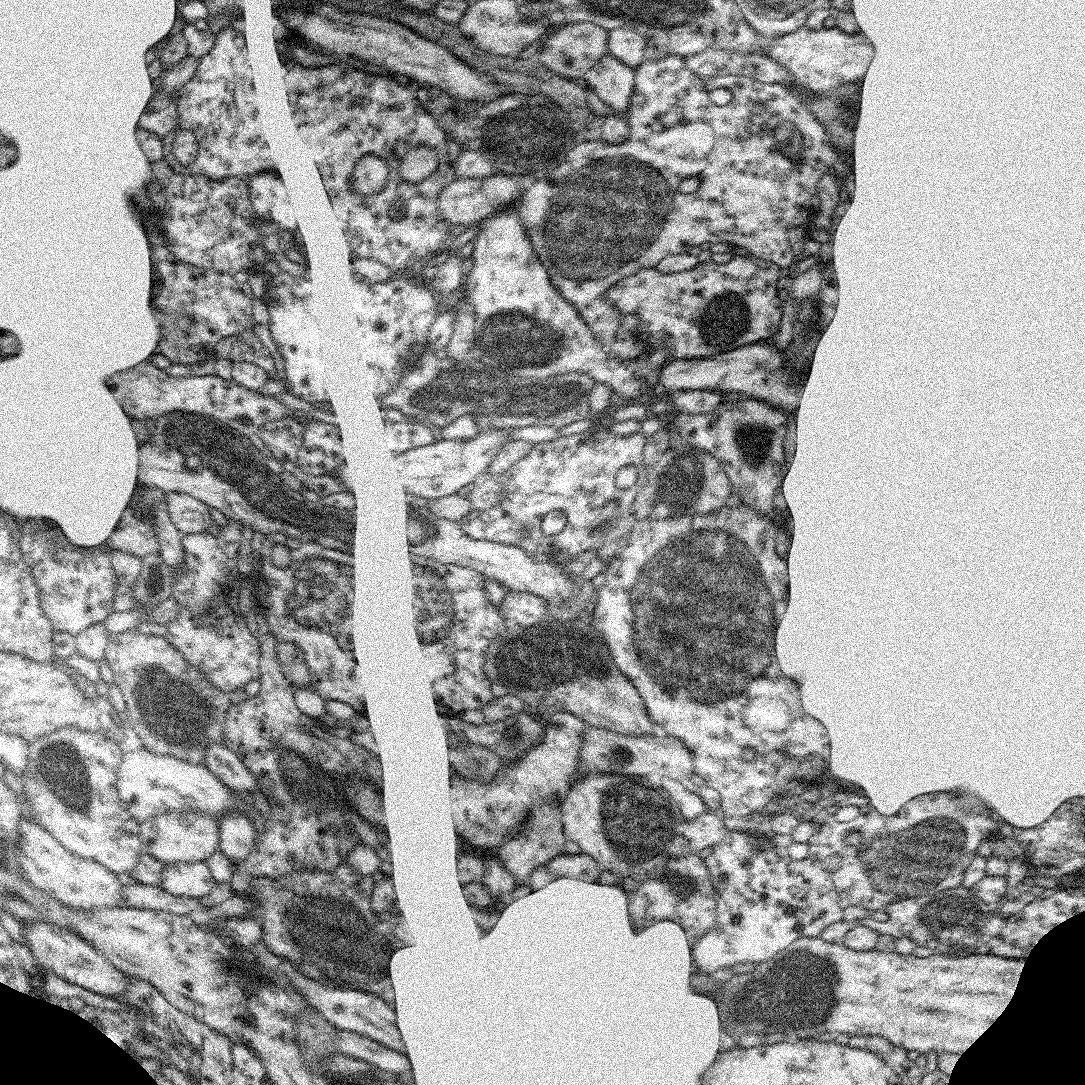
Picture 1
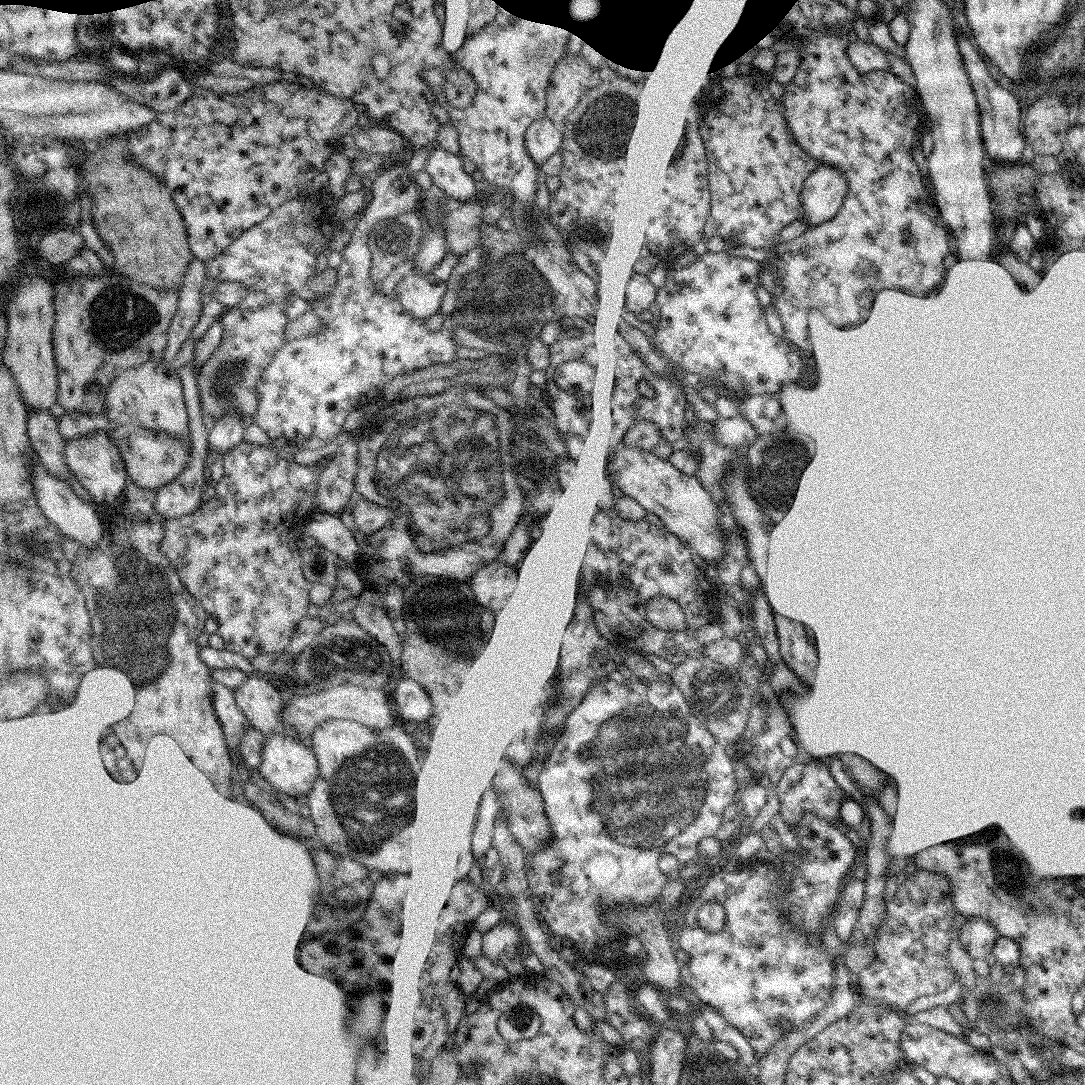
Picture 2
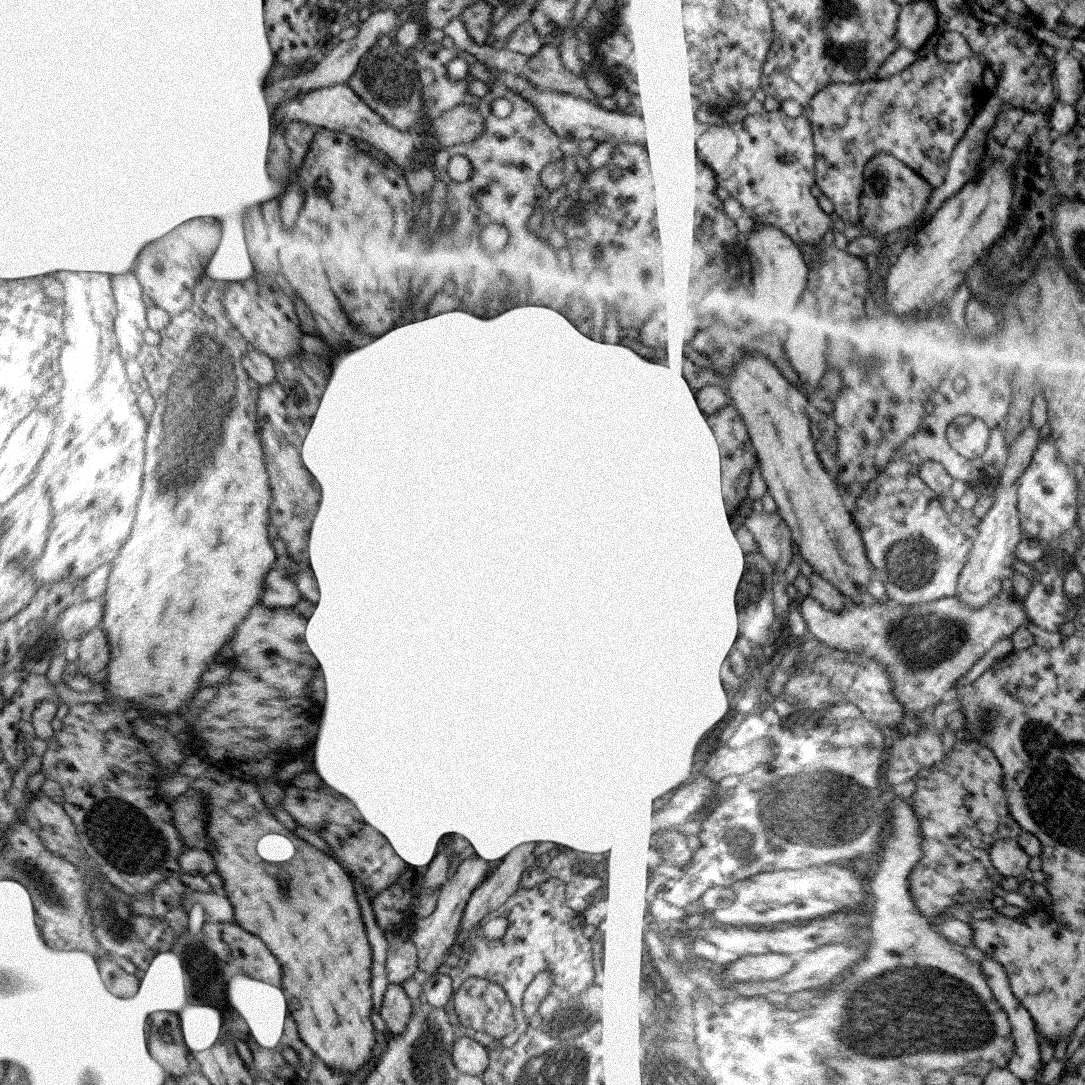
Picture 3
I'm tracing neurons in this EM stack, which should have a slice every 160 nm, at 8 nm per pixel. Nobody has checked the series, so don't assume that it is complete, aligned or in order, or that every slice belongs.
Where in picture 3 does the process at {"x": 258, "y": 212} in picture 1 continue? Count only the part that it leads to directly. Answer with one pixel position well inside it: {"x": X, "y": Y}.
{"x": 917, "y": 22}

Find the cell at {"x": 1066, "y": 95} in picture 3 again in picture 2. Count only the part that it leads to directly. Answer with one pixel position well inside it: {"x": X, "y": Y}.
{"x": 1003, "y": 143}

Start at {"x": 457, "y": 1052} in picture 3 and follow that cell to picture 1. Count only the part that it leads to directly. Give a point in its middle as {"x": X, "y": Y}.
{"x": 992, "y": 888}

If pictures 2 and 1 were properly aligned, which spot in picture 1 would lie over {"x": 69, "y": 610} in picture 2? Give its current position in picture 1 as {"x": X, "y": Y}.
{"x": 286, "y": 982}

